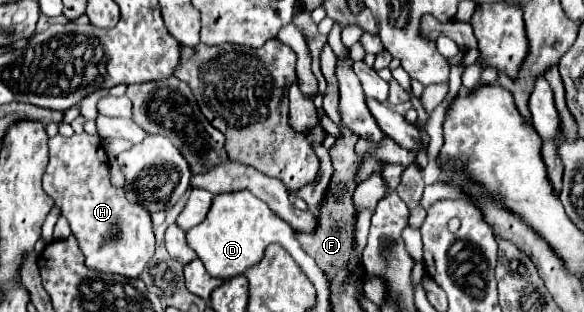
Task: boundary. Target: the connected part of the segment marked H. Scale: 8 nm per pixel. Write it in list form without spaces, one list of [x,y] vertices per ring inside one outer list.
[[[72,135],[50,137],[50,163],[44,173],[42,187],[66,215],[74,237],[78,239],[84,263],[90,269],[124,275],[136,279],[148,259],[154,255],[154,225],[150,211],[130,203],[122,187],[110,183],[108,155],[102,149],[100,135]]]

